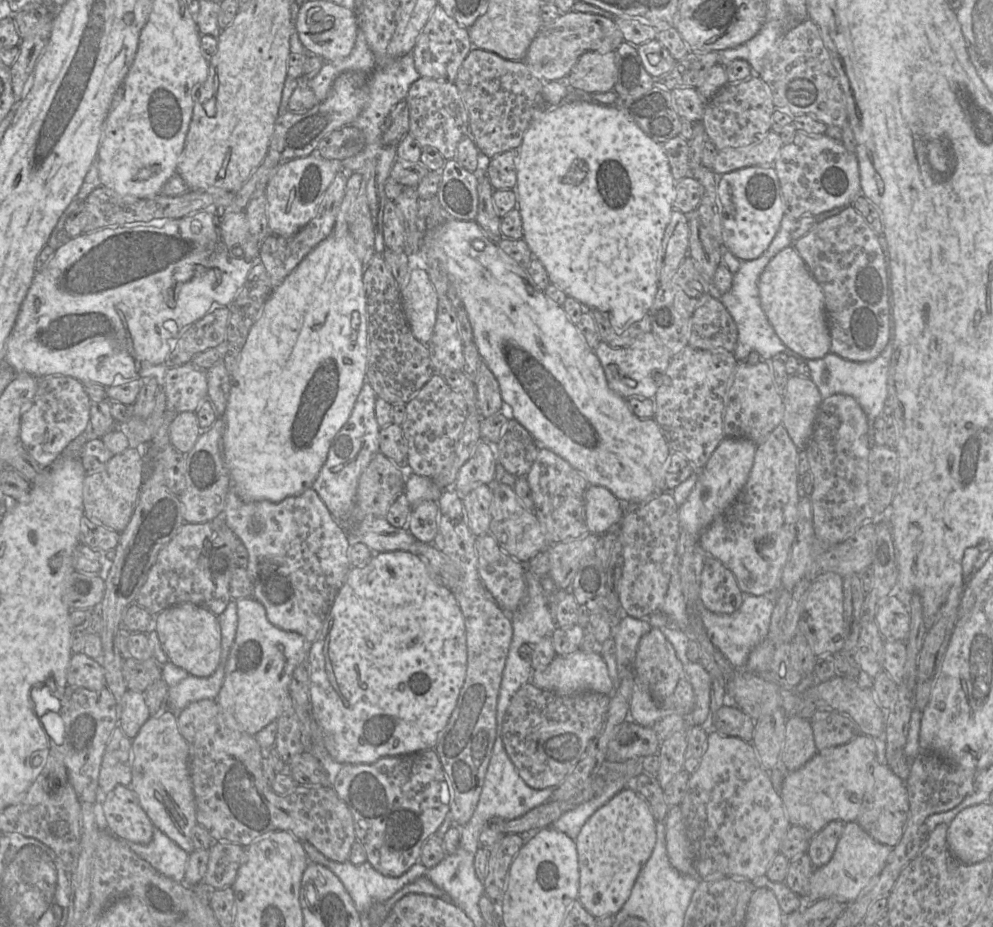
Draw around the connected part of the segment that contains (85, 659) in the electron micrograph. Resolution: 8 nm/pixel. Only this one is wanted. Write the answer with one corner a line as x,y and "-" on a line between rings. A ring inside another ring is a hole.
83,652
73,653
67,669
67,684
99,691
107,687
104,668

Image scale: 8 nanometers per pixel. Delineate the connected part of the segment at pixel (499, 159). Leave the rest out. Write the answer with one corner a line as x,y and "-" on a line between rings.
518,150
502,152
489,161
487,176
494,190
513,189
517,182

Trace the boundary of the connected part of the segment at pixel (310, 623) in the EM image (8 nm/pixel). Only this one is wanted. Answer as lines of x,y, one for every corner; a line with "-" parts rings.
231,487
226,496
224,510
218,516
221,514
227,526
235,533
248,552
248,563
246,566
246,571
252,585
252,597
263,605
268,620
273,625
282,630
300,634
309,645
312,644
313,641
318,637
323,623
327,618
327,613
330,609
334,596
342,585
348,571
351,569
351,565
348,560
348,549
351,543
348,540
347,535
343,532
343,530
331,515
322,499
313,488
308,488
298,496
288,497
277,503
267,500
245,502

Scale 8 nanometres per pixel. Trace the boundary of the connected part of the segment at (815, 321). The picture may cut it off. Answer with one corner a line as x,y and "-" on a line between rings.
793,247
778,252
759,277
761,307
786,347
806,359
818,359
830,352
831,336
823,290

